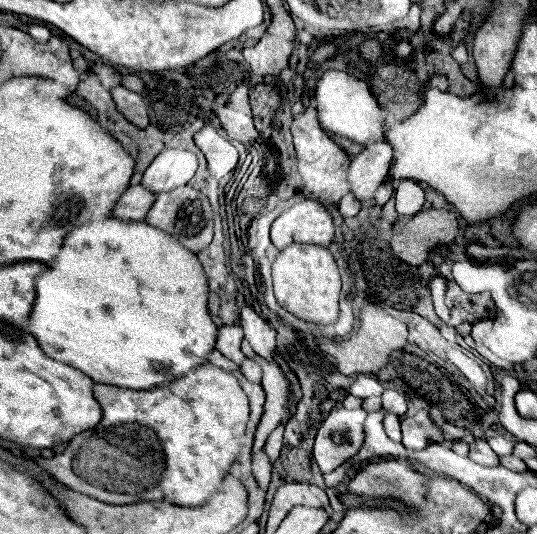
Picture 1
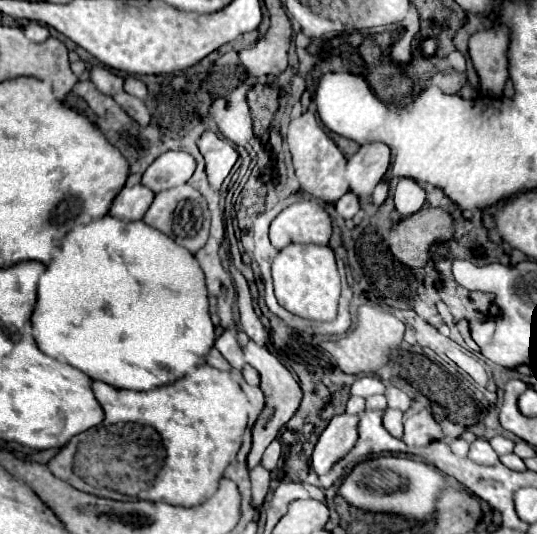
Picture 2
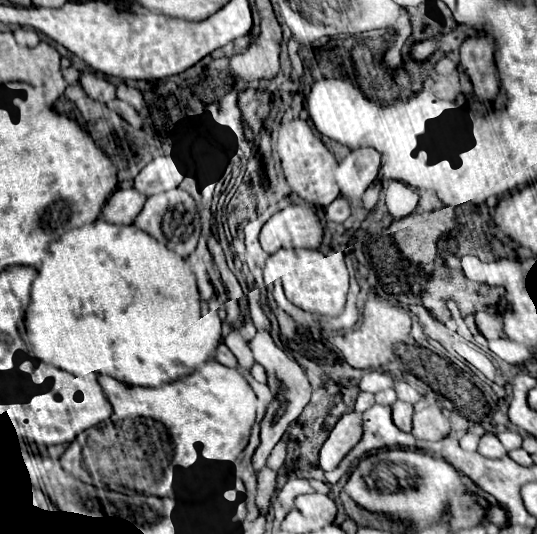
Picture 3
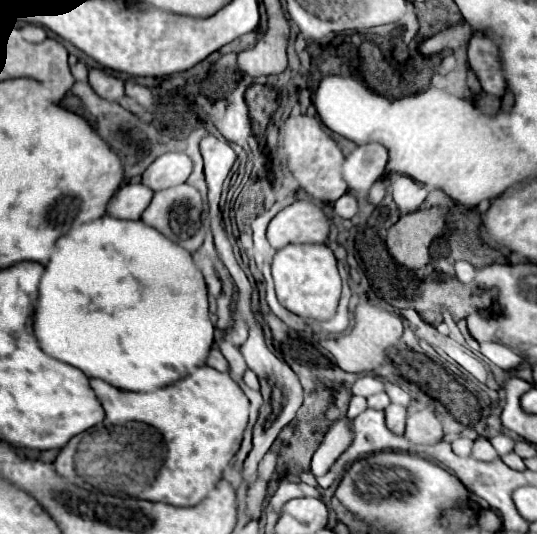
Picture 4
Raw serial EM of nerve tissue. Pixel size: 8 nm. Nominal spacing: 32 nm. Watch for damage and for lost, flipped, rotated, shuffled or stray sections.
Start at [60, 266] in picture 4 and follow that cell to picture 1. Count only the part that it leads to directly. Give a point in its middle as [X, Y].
[123, 299]

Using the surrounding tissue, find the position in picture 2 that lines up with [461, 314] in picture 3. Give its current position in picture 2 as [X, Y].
[453, 319]

